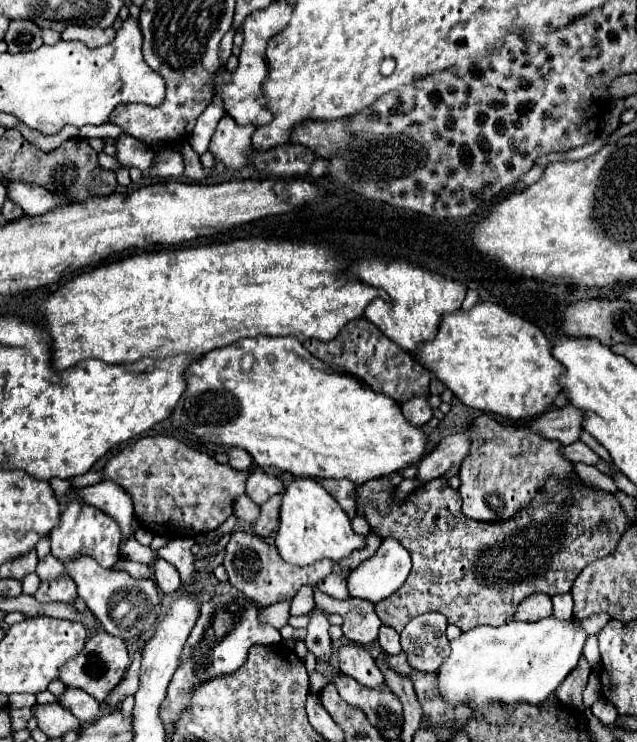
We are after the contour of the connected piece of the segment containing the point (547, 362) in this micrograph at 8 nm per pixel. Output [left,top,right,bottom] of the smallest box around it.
[416,303,564,421]

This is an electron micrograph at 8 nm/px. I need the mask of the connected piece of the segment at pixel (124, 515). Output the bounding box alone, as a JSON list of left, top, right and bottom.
[78,481,134,539]

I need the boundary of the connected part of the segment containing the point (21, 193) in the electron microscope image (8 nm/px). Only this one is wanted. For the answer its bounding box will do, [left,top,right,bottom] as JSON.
[6,181,70,215]

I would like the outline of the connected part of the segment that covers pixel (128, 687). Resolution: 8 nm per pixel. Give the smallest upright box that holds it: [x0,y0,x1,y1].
[106,649,142,707]

